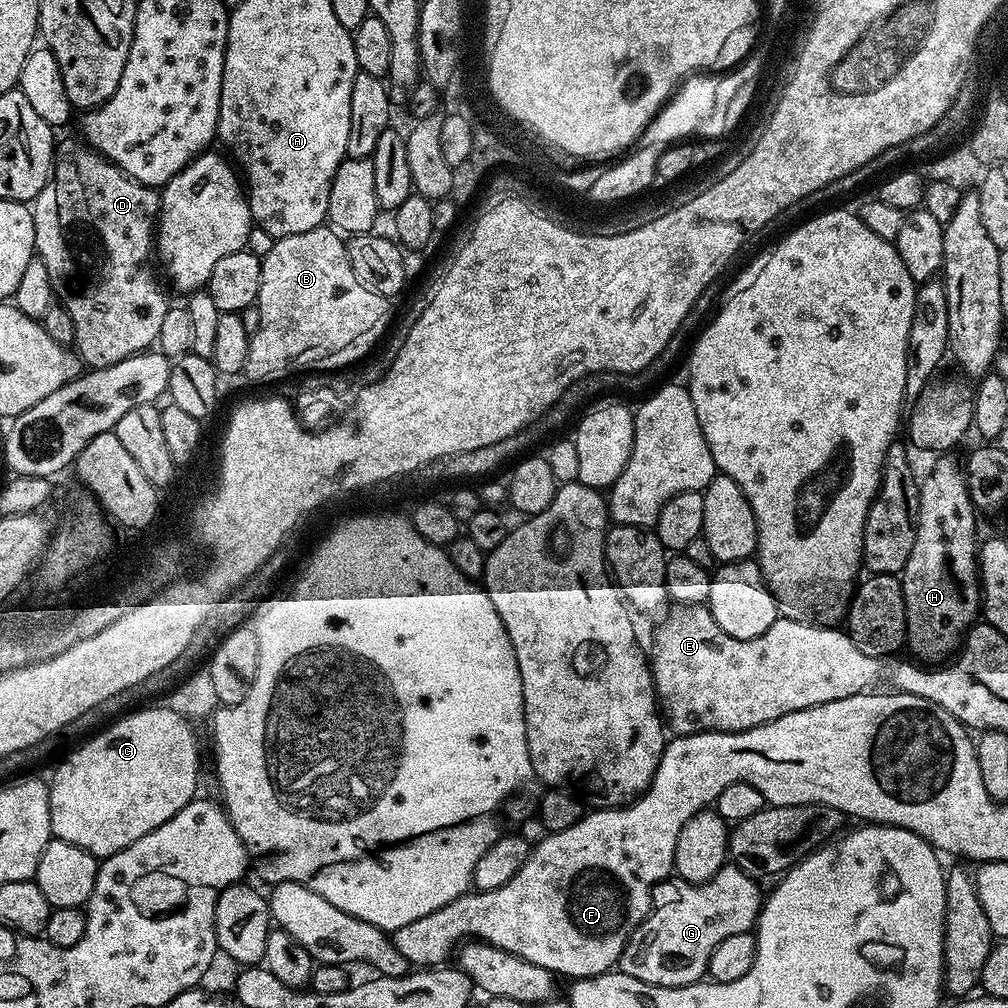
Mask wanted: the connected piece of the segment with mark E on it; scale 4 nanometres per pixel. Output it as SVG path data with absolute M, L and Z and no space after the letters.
M677 603L672 607L663 613L664 621L652 636L650 667L663 715L672 719L673 733L676 734L705 730L744 732L798 710L867 693L871 689L868 687L884 672L885 661L881 657L862 654L862 650L858 650L858 646L854 646L848 637L847 631L836 626L778 618L766 634L743 640L730 638L730 634L714 622L704 604Z

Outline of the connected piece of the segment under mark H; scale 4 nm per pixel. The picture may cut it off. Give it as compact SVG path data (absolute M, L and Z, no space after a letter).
M952 454L941 455L937 460L940 461L929 470L928 477L920 480L914 550L910 550L910 558L906 561L902 573L906 602L906 630L908 631L906 648L907 651L912 651L917 656L913 657L920 662L944 659L947 661L957 651L958 638L963 637L968 629L977 623L982 612L978 579L978 539L976 540L978 509L972 503L968 478L961 461L959 464Z

